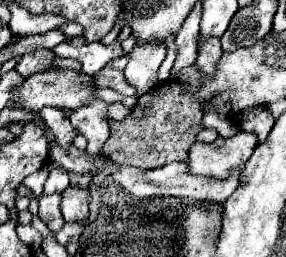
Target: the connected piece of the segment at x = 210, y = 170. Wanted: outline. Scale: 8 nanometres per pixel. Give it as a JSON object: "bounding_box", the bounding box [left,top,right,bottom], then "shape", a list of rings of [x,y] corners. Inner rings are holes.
{"bounding_box":[187,131,257,179],"shape":[[[239,131],[233,137],[219,137],[215,143],[195,143],[187,167],[195,175],[225,179],[233,169],[243,169],[257,145],[255,133]]]}

